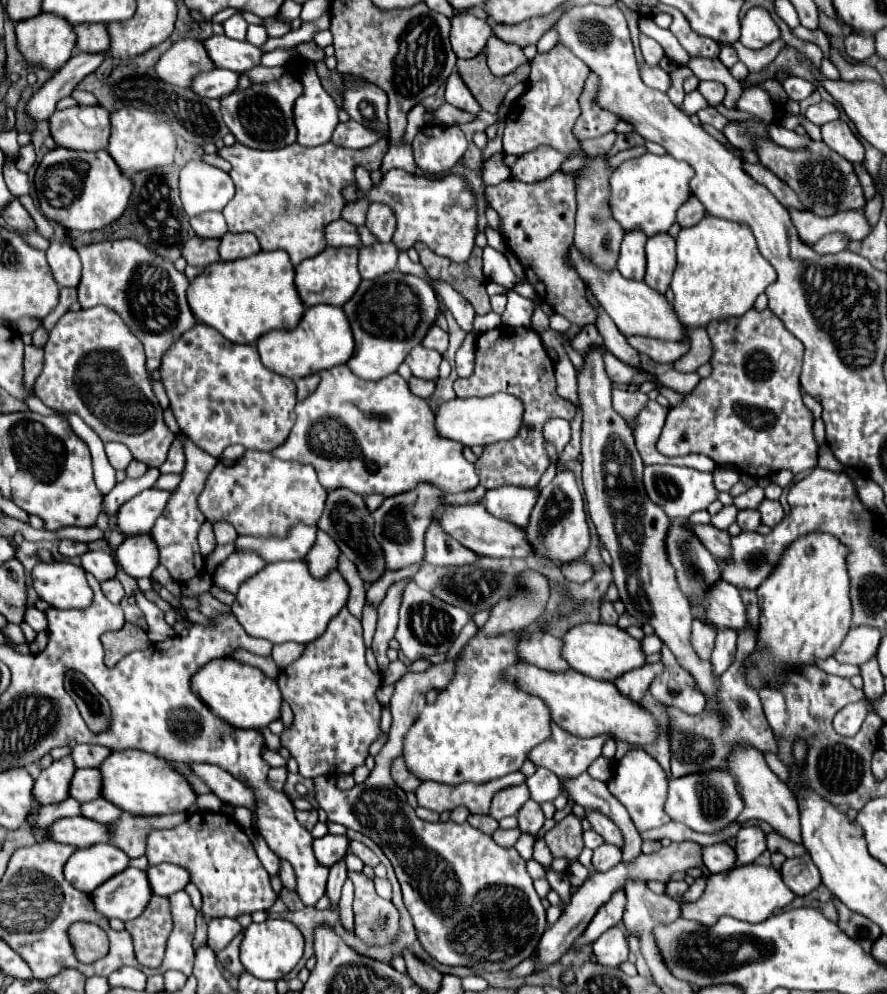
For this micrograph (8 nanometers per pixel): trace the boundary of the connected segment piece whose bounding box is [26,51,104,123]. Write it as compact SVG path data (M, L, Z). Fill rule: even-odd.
M74 53L72 59L62 67L58 69L52 79L48 79L44 85L40 85L32 97L28 99L26 103L26 115L28 119L32 121L48 121L50 115L56 111L56 103L66 97L66 95L72 95L74 87L86 77L90 75L92 71L98 69L98 65L102 63L104 55L102 53L96 53L96 55L90 55L90 53Z

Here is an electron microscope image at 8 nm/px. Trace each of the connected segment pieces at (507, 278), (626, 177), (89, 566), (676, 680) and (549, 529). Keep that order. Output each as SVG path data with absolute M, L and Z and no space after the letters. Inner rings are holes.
M490 245L484 247L484 275L486 275L486 279L490 279L494 283L500 283L500 285L504 285L508 289L512 289L520 281L526 281L526 279L518 279L512 273L506 255L492 249Z
M646 153L638 159L624 161L610 177L610 207L612 217L626 229L640 227L648 237L660 231L668 231L676 223L676 211L692 195L690 179L694 171L688 163L674 159L672 155Z
M88 551L82 555L82 565L88 573L92 573L100 583L116 577L116 561L110 553Z
M666 645L662 647L662 663L666 669L650 685L652 697L662 705L676 707L688 715L698 715L698 711L706 705L704 695L700 693L694 677L678 665Z
M560 469L558 475L550 485L546 485L540 493L540 499L532 511L530 525L526 527L528 541L536 547L538 555L546 555L552 561L568 563L582 557L590 545L586 513L584 513L584 499L578 487L576 475L570 469ZM556 515L556 519L552 519Z

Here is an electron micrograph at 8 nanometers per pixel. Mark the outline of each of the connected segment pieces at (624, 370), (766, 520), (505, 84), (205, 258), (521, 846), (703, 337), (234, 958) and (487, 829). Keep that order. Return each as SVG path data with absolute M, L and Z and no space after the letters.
M606 353L604 363L606 363L606 373L608 373L610 381L616 385L628 385L632 381L632 377L636 373L640 373L640 369L628 367L626 363L620 363L620 359L616 359L612 353Z
M764 499L764 503L760 505L760 515L762 515L762 523L774 527L776 523L780 523L780 519L784 519L784 509L780 505L780 501L770 501Z
M484 51L472 59L458 59L458 75L474 95L474 99L480 103L480 107L488 113L496 113L500 107L502 97L506 95L508 89L512 89L518 83L528 81L530 75L530 65L524 63L516 71L496 77L488 71Z
M192 237L182 245L182 257L188 261L188 265L206 267L214 263L214 255L218 253L220 239L200 239Z
M520 835L520 839L516 841L516 849L518 849L518 853L528 861L528 859L532 859L532 845L534 845L534 837L532 835Z
M690 331L690 351L680 357L680 361L674 363L674 369L680 373L692 373L696 371L700 365L708 363L710 355L712 355L712 347L710 347L710 339L706 331Z
M240 933L238 937L234 937L232 943L230 943L226 949L222 949L220 953L216 953L218 961L222 963L222 967L228 969L228 971L234 973L234 975L242 975L242 973L244 973L244 967L242 967L240 959L238 959L238 947L240 947L240 941L242 941L242 933Z
M470 814L467 821L486 834L493 834L499 827L499 823L489 815Z

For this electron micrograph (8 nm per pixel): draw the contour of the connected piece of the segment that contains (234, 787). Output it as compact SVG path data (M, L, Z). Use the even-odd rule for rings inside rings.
M192 765L192 769L208 783L212 793L216 793L222 801L230 801L232 805L246 807L254 815L254 825L256 825L256 807L252 807L252 791L244 787L236 777L232 777L228 771L216 767L216 765Z

